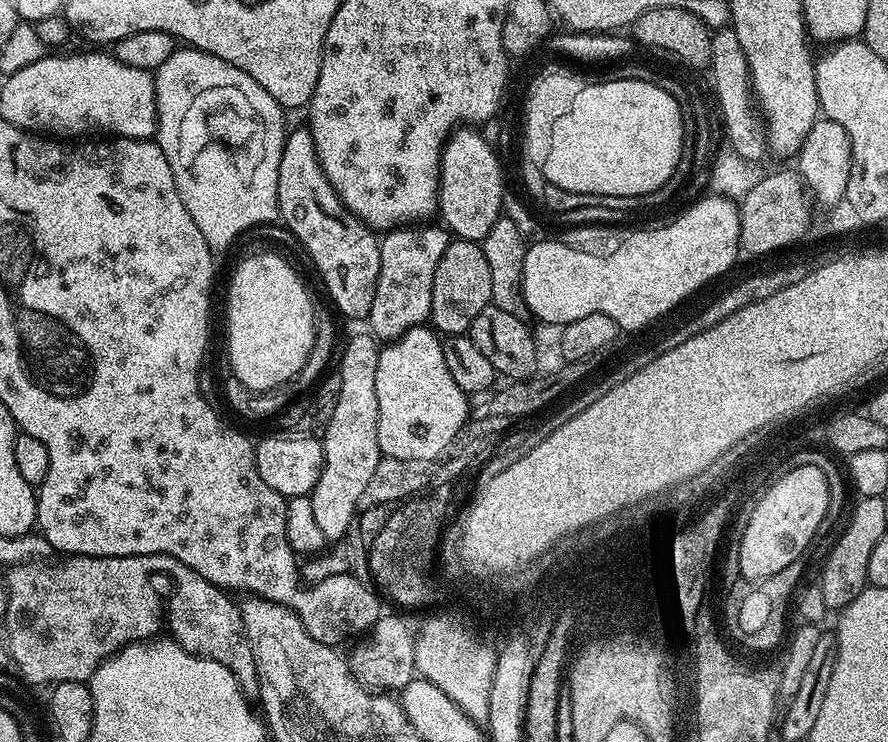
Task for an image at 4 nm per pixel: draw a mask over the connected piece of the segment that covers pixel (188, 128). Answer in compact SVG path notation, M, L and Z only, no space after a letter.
M177 47L176 51L170 54L170 58L166 58L166 62L162 62L162 66L155 69L154 79L156 82L155 143L160 145L162 154L166 154L166 162L170 162L170 170L176 179L178 194L182 198L190 218L194 218L194 226L198 226L198 230L202 230L202 238L206 238L208 249L213 254L220 254L220 252L226 251L228 244L234 243L236 236L242 235L247 228L252 228L255 224L268 224L272 219L275 221L280 215L280 208L276 203L278 202L278 166L282 162L282 150L286 135L285 109L280 107L277 100L270 98L270 94L266 94L266 90L262 90L262 86L258 86L258 82L254 82L254 78L250 78L250 74L238 70L238 66L230 66L230 62L222 62L222 58L218 58L214 54L206 54L197 48Z

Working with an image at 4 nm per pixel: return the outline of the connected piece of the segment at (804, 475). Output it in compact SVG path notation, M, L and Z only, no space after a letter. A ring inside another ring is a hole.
M802 468L781 481L765 497L760 508L756 509L756 515L748 527L743 556L740 557L744 572L750 576L760 576L764 580L803 557L806 553L804 551L811 546L816 531L823 526L824 519L828 516L828 503L830 497L825 493L824 479L816 469Z

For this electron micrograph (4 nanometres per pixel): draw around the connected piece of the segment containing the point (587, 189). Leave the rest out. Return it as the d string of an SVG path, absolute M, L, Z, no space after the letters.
M659 83L648 88L648 84L604 84L604 88L588 88L576 104L572 104L572 112L560 120L560 128L556 128L556 140L552 140L552 156L548 156L548 176L552 176L552 184L562 190L581 192L582 194L606 194L607 196L644 196L658 191L672 180L678 158L682 152L683 116L678 102L670 94L660 88Z

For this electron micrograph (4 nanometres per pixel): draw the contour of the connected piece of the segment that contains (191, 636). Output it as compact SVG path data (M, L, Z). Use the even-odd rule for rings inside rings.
M126 555L127 560L145 560L152 564L154 571L162 571L169 575L172 580L172 591L166 602L166 624L170 626L171 637L177 644L182 645L189 655L202 656L210 660L222 662L234 674L240 687L245 691L255 691L259 684L257 682L256 663L253 662L253 654L246 648L244 638L244 623L237 601L225 590L216 584L206 582L197 571L191 570L184 562L179 562L172 555Z

